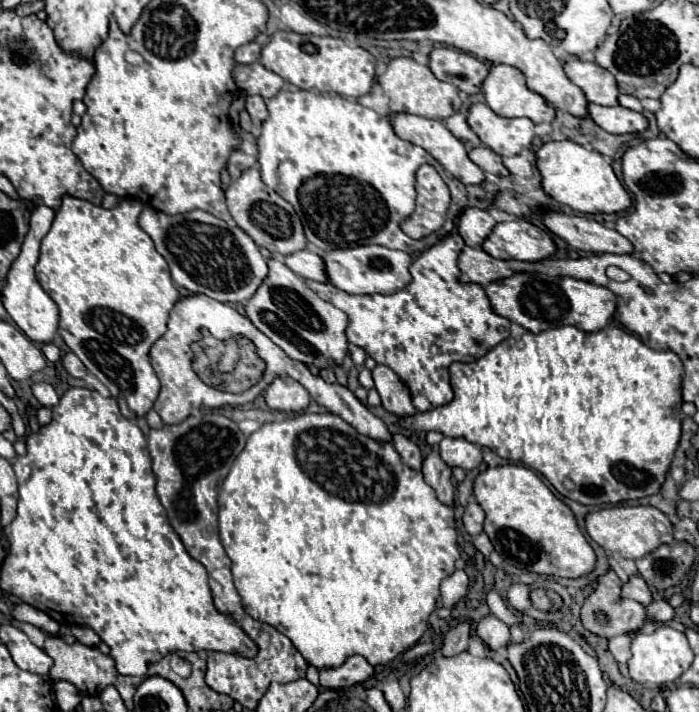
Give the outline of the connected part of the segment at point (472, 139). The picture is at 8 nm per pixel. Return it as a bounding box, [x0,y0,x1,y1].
[445,112,481,150]

